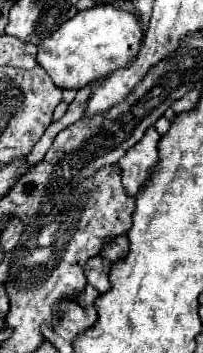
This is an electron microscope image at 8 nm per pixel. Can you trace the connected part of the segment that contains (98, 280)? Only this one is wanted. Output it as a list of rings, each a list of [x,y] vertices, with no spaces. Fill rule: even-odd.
[[[97,254],[95,258],[91,258],[87,262],[87,266],[85,266],[87,282],[93,288],[97,288],[101,294],[111,288],[111,284],[109,284],[109,268],[111,268],[111,264],[101,254]]]

